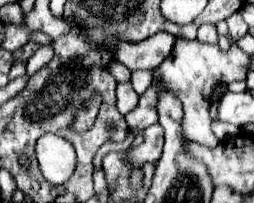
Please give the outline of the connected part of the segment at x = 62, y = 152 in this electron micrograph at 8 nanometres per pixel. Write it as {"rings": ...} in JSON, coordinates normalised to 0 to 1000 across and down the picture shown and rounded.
{"rings":[[[185,655],[146,695],[161,852],[201,901],[256,901],[295,842],[295,734],[232,665]]]}

